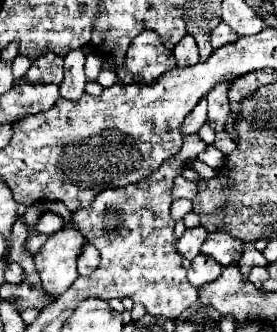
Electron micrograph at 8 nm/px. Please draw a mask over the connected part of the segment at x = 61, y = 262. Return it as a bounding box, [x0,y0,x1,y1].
[34,222,84,296]

